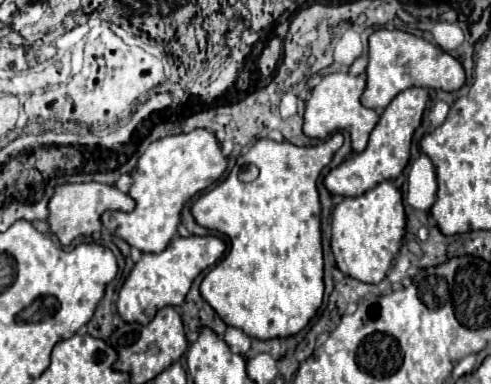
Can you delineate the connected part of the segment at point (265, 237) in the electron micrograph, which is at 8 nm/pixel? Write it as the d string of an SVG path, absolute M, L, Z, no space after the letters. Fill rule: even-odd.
M333 133L333 135L331 135L331 137L329 137L329 139L327 139L327 141L323 141L323 143L319 143L319 145L311 145L311 147L297 147L297 145L293 145L293 143L289 143L289 141L273 141L273 139L269 139L269 137L265 137L265 139L257 139L257 141L255 141L255 145L253 145L253 146L252 146L252 147L251 147L251 148L250 148L250 149L249 149L249 151L248 151L248 152L247 152L247 153L246 153L246 154L242 154L242 155L240 155L240 156L239 156L239 157L238 157L238 159L237 159L237 162L236 162L236 166L235 166L235 168L236 168L236 169L233 169L233 171L231 171L231 173L229 173L229 175L227 175L227 177L225 177L225 179L223 179L223 181L221 181L221 183L219 183L219 185L215 185L215 187L213 187L213 189L211 189L211 191L205 191L205 193L203 193L203 195L201 195L201 197L199 197L199 199L197 199L197 201L195 201L195 203L193 203L193 207L191 207L191 215L193 215L193 219L195 219L195 223L199 223L199 225L201 225L201 227L207 227L207 229L209 229L209 227L211 227L211 229L215 229L215 231L221 231L221 233L225 233L225 235L227 235L227 237L229 237L229 241L231 241L231 249L229 249L229 255L227 255L227 257L225 257L225 259L223 259L223 261L221 261L221 263L217 263L217 265L215 265L215 267L213 267L213 269L211 269L211 271L209 271L209 273L207 273L207 275L205 275L205 277L203 277L203 281L201 281L201 295L203 295L203 299L205 299L205 301L207 301L207 303L209 303L209 305L211 305L211 307L213 307L213 309L215 309L215 313L217 313L217 315L219 315L219 317L221 317L221 319L223 319L223 321L225 321L225 323L227 323L227 325L231 325L231 327L237 327L237 329L241 329L241 331L243 331L243 333L247 333L247 335L249 335L249 337L255 337L255 339L273 339L273 337L289 337L289 335L295 335L295 333L299 333L299 331L301 331L301 329L303 329L303 327L305 327L305 325L307 325L307 323L309 323L309 321L311 321L311 317L313 317L313 315L315 315L315 313L317 313L317 309L319 309L319 305L321 305L321 301L323 301L323 253L321 253L321 221L319 221L319 219L321 219L321 205L319 205L319 195L317 195L317 177L319 177L319 173L321 173L321 169L323 169L323 167L325 167L325 165L329 165L329 161L331 161L331 159L333 159L333 155L335 155L335 151L337 151L337 149L339 149L339 147L341 147L341 145L343 145L343 135L341 135L341 133ZM249 164L253 164L253 165L254 165L254 166L256 166L256 167L259 167L259 175L257 175L257 179L255 179L255 181L251 181L251 183L243 183L243 181L239 181L239 177L237 177L237 172L238 172L238 171L240 171L240 170L239 170L239 169L241 169L241 168L243 168L243 167L245 167L245 166L247 166L247 165L249 165Z

